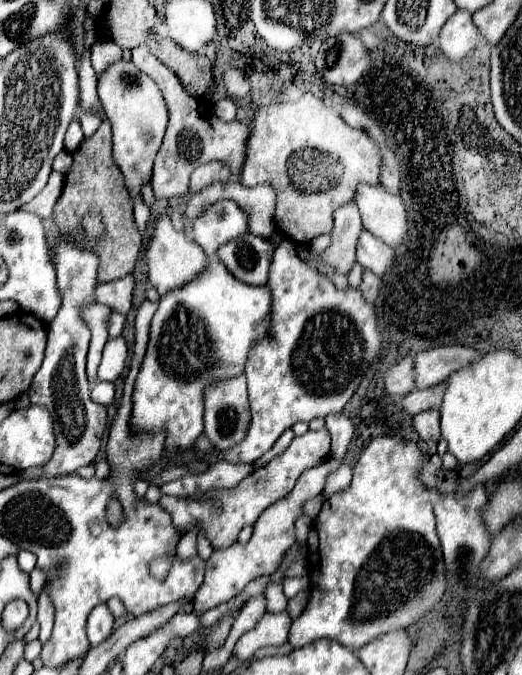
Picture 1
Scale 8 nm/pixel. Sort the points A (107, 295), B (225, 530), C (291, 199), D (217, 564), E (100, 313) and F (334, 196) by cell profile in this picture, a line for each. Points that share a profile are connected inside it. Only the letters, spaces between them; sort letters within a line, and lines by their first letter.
A
B
C F
D
E

